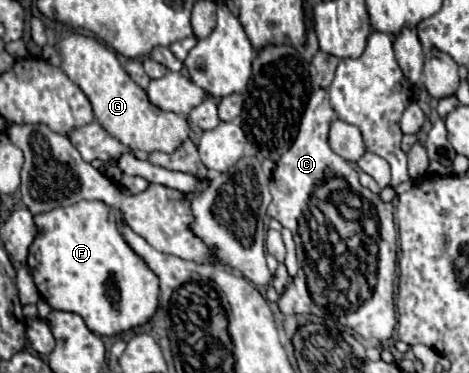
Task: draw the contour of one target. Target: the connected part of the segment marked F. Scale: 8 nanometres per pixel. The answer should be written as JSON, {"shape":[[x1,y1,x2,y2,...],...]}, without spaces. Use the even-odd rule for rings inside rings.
{"shape":[[92,200,92,202,76,202,72,206,64,206,64,208,54,208,50,212,44,212,44,214,36,214,34,216,34,222,36,226,42,228,42,234,36,238,36,242,32,242,30,246,30,254,28,254,28,266,32,270,32,276,34,276,34,282,40,290,40,296,54,308,54,310,66,310,66,312,74,312,74,314,80,314,86,322,86,326,96,332,96,334,102,334,102,336,116,336,120,332,126,332,134,326,140,326,144,324,158,308,158,278,156,274,148,268,148,264,130,248,130,244,124,240,122,232,120,232,120,218,118,214,114,214,112,208,108,208,104,202,98,202,98,200]]}

